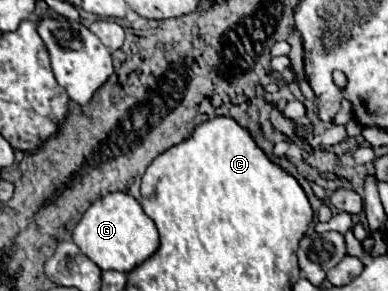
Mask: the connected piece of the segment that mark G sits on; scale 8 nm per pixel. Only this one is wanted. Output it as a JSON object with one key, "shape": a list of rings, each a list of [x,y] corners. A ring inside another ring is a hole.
{"shape":[[[112,192],[104,198],[96,200],[76,224],[72,238],[76,246],[86,254],[100,270],[116,270],[116,272],[130,272],[136,264],[142,264],[152,252],[156,252],[158,244],[158,230],[156,224],[146,216],[140,202],[124,192]]]}

